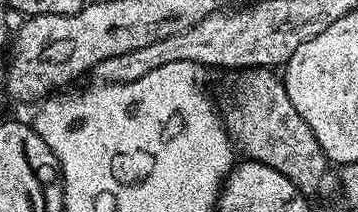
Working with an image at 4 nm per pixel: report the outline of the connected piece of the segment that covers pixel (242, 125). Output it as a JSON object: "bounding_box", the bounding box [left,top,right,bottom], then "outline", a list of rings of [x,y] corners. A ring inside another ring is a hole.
{"bounding_box":[224,68,332,196],"outline":[[[247,68],[235,78],[238,79],[235,80],[234,87],[230,90],[230,99],[226,102],[226,110],[224,106],[224,121],[226,131],[230,134],[230,141],[241,153],[242,150],[246,153],[243,155],[249,161],[263,162],[276,168],[276,172],[280,172],[280,176],[288,176],[288,180],[292,180],[292,184],[296,184],[296,188],[301,194],[315,196],[314,194],[320,193],[330,182],[332,163],[320,148],[312,128],[308,124],[304,124],[304,116],[300,116],[300,112],[296,112],[292,100],[288,100],[288,92],[284,88],[281,77],[270,68]]]}

